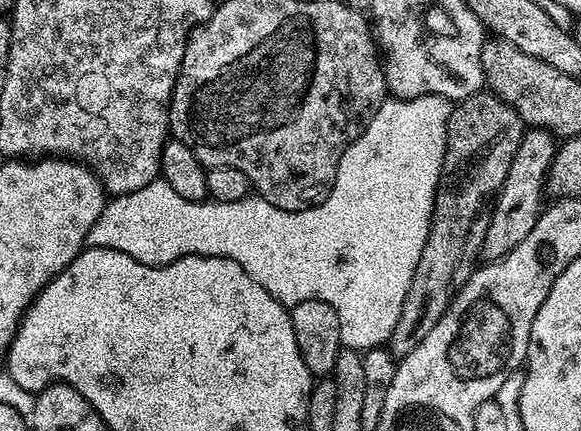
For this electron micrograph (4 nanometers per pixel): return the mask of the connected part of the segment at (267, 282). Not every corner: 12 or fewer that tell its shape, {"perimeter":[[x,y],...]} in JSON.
{"perimeter":[[383,102],[330,195],[111,197],[86,246],[235,262],[340,340],[389,343],[434,215],[452,102]]}

